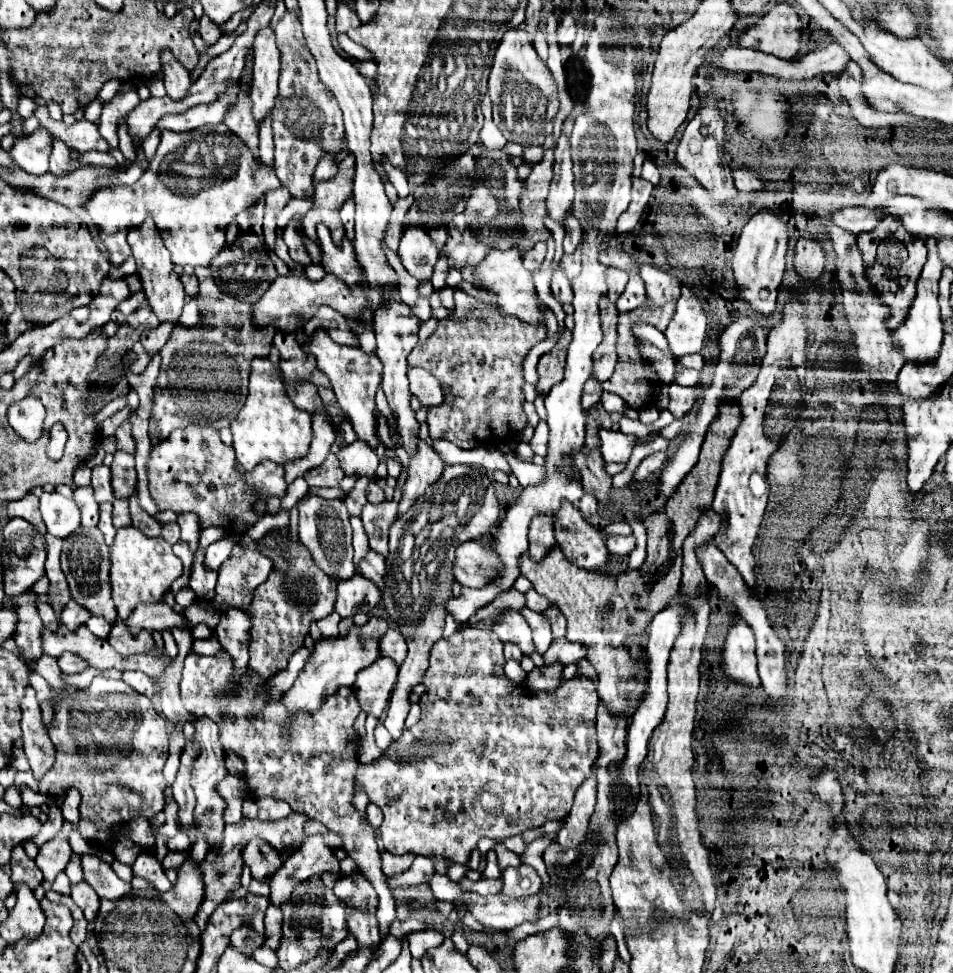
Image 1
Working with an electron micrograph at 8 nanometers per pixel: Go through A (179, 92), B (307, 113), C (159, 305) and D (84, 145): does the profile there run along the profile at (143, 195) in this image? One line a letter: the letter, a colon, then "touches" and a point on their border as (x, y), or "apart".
A: apart
B: touches (277, 174)
C: touches (168, 250)
D: apart

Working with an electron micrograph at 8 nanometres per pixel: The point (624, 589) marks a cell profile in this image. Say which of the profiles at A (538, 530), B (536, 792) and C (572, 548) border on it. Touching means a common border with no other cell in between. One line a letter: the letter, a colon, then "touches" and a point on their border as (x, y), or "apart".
A: touches (542, 557)
B: touches (596, 689)
C: touches (574, 562)

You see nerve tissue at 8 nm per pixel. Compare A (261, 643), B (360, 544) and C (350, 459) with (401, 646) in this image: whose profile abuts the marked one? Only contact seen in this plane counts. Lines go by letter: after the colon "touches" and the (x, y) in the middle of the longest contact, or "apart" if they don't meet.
A: apart
B: apart
C: apart

